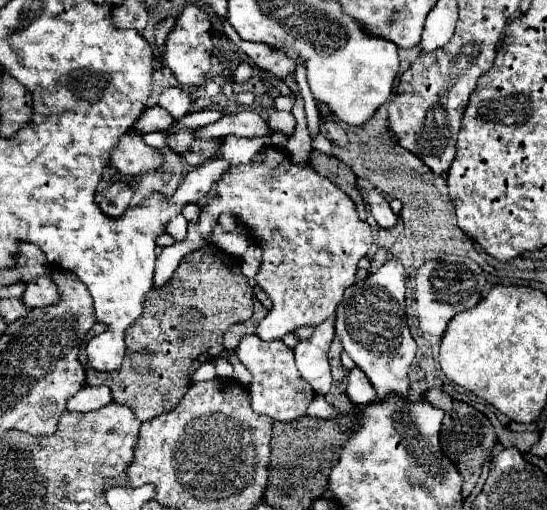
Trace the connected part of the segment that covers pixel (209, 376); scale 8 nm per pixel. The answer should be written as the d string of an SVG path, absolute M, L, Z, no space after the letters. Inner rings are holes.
M202 364L198 366L192 376L190 376L190 384L198 384L198 382L204 382L204 380L214 380L218 374L216 374L216 368L214 364Z

